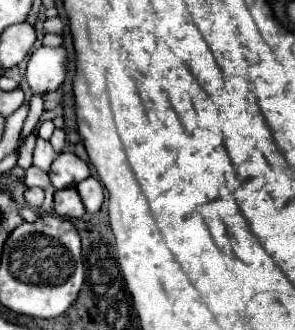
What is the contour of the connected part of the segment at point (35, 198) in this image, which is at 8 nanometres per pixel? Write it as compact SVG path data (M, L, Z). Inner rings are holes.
M29 187L25 191L25 201L31 205L31 207L39 207L43 203L43 189L41 187Z

